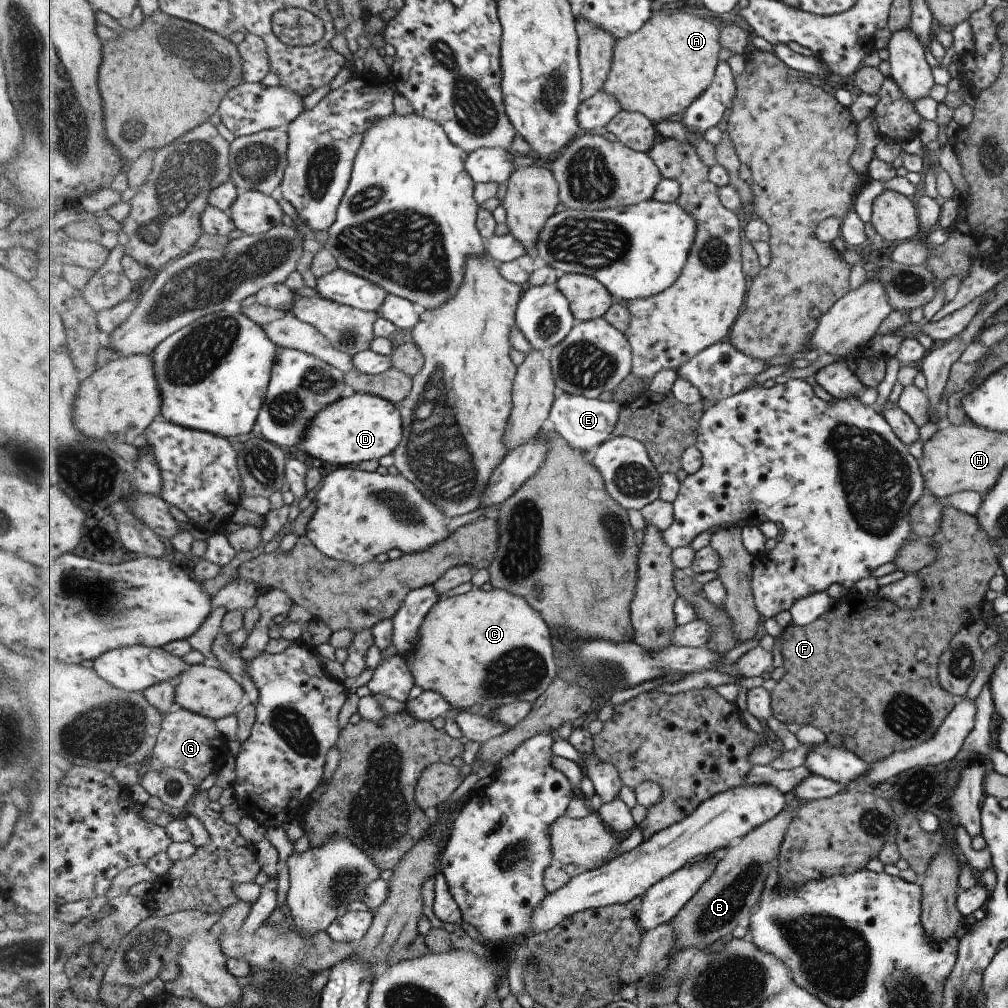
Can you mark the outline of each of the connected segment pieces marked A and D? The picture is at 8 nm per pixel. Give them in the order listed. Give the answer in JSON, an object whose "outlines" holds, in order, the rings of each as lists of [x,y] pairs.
{"outlines":[[[[655,12],[641,30],[618,41],[603,92],[615,96],[623,110],[641,113],[654,123],[680,118],[687,108],[713,84],[719,66],[722,30],[713,22],[685,12]]],[[[368,393],[337,400],[312,421],[299,455],[303,458],[334,463],[340,467],[357,467],[367,460],[379,460],[395,453],[403,441],[402,413],[398,406]]]]}

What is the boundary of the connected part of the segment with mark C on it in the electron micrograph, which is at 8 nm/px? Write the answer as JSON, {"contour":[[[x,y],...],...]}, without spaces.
{"contour":[[[477,587],[463,595],[441,598],[427,614],[422,644],[420,639],[416,650],[403,658],[408,662],[417,686],[435,690],[452,707],[463,711],[471,706],[480,706],[487,712],[519,701],[534,703],[547,692],[558,675],[554,638],[542,613],[524,597],[502,589],[485,592]]]}

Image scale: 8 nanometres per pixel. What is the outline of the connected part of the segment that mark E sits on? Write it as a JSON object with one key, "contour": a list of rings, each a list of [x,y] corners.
{"contour":[[[560,392],[550,413],[549,426],[556,430],[571,449],[587,455],[613,438],[615,428],[623,415],[622,412],[626,412],[626,409],[623,399],[603,402],[603,400],[589,399],[582,395]]]}

